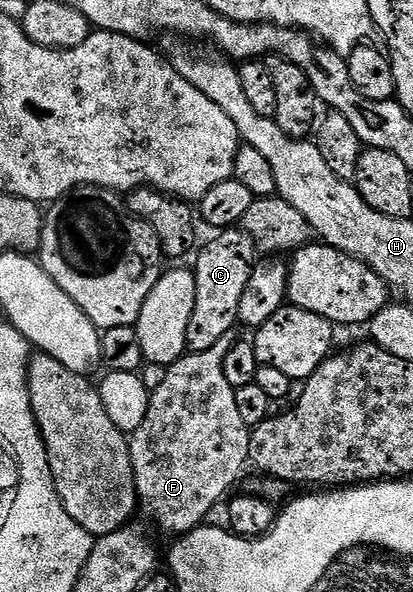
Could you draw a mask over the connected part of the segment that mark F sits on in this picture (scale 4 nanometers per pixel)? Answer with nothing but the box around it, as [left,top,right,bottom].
[128,335,250,537]

